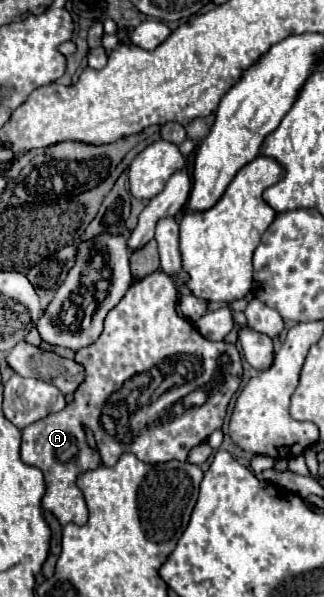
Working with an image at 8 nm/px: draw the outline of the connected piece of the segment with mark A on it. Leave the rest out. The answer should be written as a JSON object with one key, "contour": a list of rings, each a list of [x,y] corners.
{"contour":[[[62,409],[60,413],[48,415],[28,425],[22,431],[20,455],[26,465],[38,467],[44,473],[46,493],[42,497],[42,507],[56,515],[60,525],[68,525],[74,521],[82,527],[88,521],[88,509],[84,503],[84,495],[76,485],[76,479],[86,471],[98,469],[102,461],[100,455],[96,455],[96,451],[90,449],[88,441],[84,441],[84,429],[78,421],[78,413],[74,409]]]}

